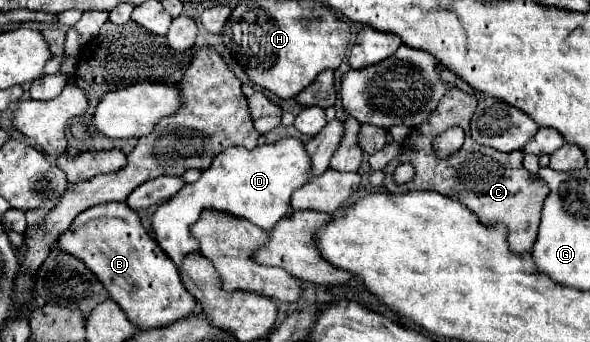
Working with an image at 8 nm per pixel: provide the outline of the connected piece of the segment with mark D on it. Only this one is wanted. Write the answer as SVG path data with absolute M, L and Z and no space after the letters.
M286 137L280 139L276 143L266 143L254 149L246 149L246 147L228 147L224 149L220 155L216 155L214 163L210 169L202 171L202 177L196 183L188 183L180 193L176 193L174 197L170 197L168 201L164 201L152 215L150 227L152 227L152 239L158 241L158 247L174 261L174 265L178 265L180 269L180 261L190 255L190 253L200 253L200 243L198 239L192 235L190 227L200 219L202 211L222 211L226 215L232 217L240 217L246 219L250 223L254 223L256 227L270 231L276 221L280 221L280 217L288 215L290 209L290 197L292 193L302 187L304 183L308 183L308 175L310 173L310 157L306 153L306 147L300 139L294 137Z

